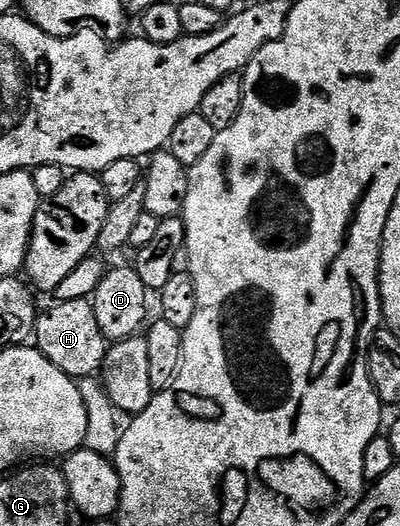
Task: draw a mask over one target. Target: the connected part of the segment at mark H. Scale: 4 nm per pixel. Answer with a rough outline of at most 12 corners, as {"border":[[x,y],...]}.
{"border":[[56,302],[34,346],[76,381],[98,376],[109,341],[94,302]]}

